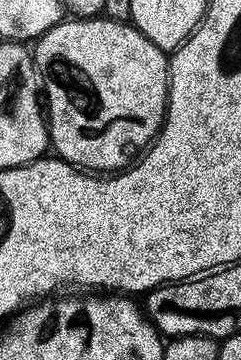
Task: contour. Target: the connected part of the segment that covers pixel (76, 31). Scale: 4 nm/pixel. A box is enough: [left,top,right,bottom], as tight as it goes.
[33,16,169,172]

